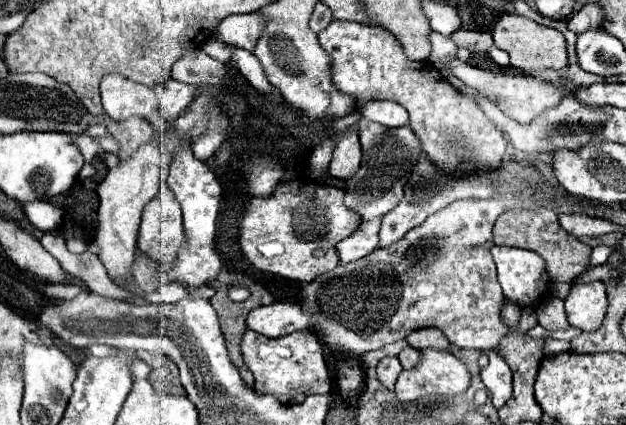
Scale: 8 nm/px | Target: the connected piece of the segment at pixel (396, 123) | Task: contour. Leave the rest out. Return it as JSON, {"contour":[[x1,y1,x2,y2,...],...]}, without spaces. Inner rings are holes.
{"contour":[[366,101,366,103,362,103,360,113,364,119,380,123,390,129,408,125,406,109,394,101]]}

